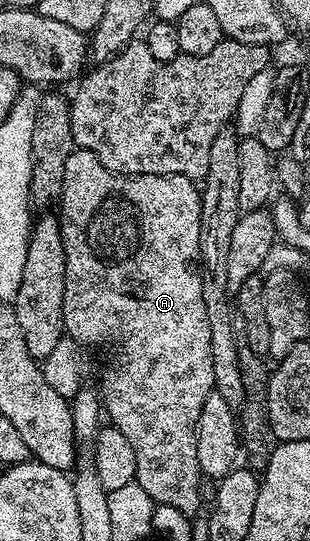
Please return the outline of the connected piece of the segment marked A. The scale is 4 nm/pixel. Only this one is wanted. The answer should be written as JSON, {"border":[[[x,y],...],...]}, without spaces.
{"border":[[[76,147],[74,152],[69,154],[69,159],[65,161],[65,178],[63,179],[63,191],[57,201],[57,215],[59,218],[59,229],[61,230],[61,238],[65,242],[65,302],[63,303],[63,331],[70,339],[74,340],[80,346],[86,344],[112,344],[115,347],[115,353],[107,360],[107,369],[103,372],[103,381],[97,384],[97,391],[101,397],[101,408],[107,416],[110,423],[120,432],[125,434],[125,438],[129,438],[129,446],[133,446],[133,454],[137,458],[137,470],[135,471],[135,483],[139,484],[142,490],[155,504],[164,504],[165,506],[177,506],[177,510],[181,510],[189,517],[196,515],[195,511],[199,508],[199,503],[203,500],[203,488],[199,483],[205,480],[203,472],[199,468],[197,462],[197,422],[201,418],[201,406],[205,406],[205,398],[209,398],[209,394],[213,391],[215,383],[213,382],[213,358],[209,354],[209,322],[205,314],[205,298],[203,297],[203,274],[199,263],[199,239],[201,238],[201,202],[199,197],[200,189],[197,187],[196,181],[191,180],[188,176],[123,176],[120,172],[110,172],[105,166],[101,166],[101,162],[97,162],[97,158],[89,150]]]}

